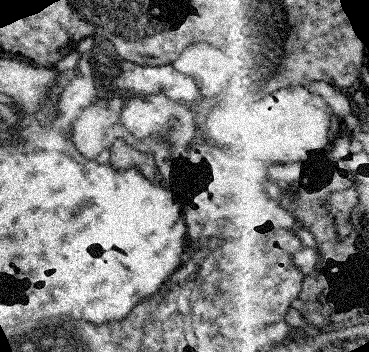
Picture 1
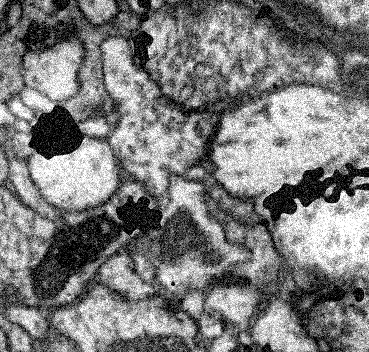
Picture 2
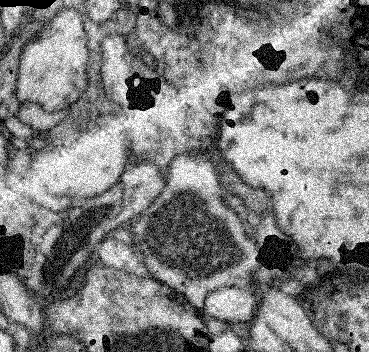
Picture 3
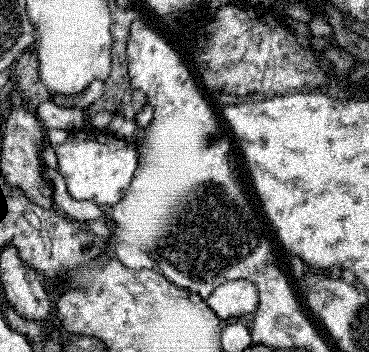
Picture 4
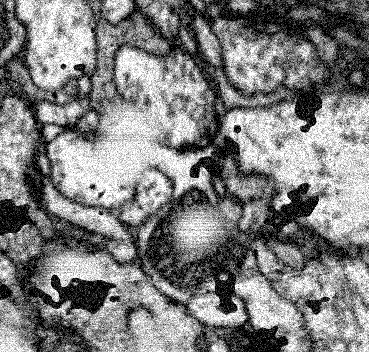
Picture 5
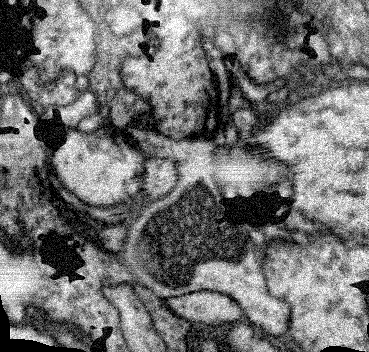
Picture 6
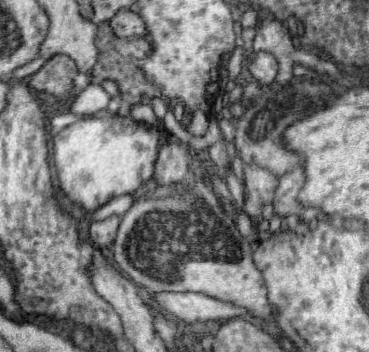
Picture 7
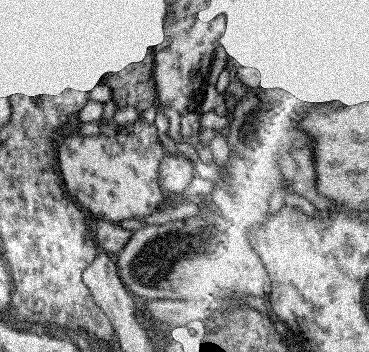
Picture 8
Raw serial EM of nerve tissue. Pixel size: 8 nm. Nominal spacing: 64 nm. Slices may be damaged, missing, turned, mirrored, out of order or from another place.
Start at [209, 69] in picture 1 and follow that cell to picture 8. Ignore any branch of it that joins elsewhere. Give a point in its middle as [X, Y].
[112, 238]

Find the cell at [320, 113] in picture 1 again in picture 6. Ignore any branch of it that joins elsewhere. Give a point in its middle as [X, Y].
[103, 169]

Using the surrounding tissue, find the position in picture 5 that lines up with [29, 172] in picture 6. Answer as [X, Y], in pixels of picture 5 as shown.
[28, 168]

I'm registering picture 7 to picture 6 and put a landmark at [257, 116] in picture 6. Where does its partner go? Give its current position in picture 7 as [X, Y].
[257, 116]

